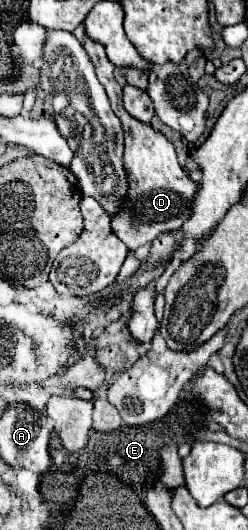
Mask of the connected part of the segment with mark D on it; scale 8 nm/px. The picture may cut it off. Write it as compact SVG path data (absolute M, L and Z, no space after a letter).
M83 36L83 46L95 64L95 74L99 82L105 86L107 96L111 100L113 112L119 116L123 132L125 132L125 172L129 182L129 198L125 198L125 206L111 218L111 228L121 238L129 250L137 250L143 244L149 244L163 232L177 232L183 222L189 218L189 210L193 204L193 196L197 192L197 184L189 180L187 172L179 166L173 144L149 124L143 124L129 116L123 108L123 88L115 82L113 70L115 66L105 56L105 50L99 44L93 44L87 36Z

